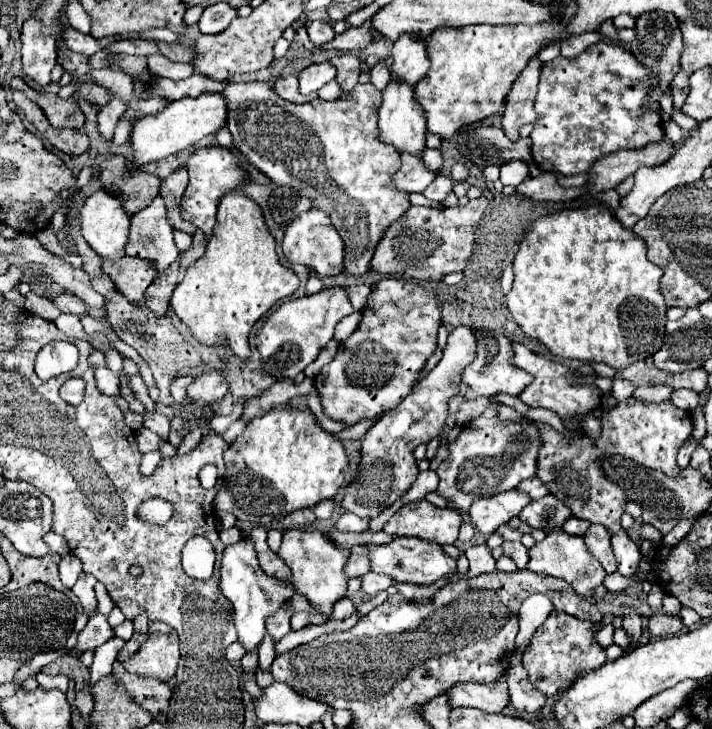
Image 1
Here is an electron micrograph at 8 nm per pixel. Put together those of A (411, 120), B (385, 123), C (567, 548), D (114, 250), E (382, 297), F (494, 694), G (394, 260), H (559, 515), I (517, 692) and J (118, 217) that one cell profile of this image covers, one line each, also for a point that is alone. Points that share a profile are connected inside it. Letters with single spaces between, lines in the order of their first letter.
A B
C
D J
E
F
G
H
I

